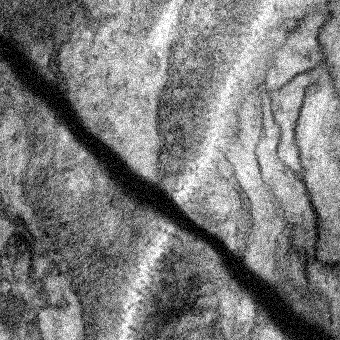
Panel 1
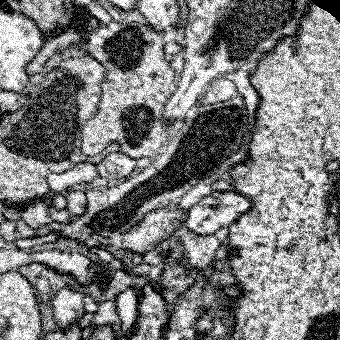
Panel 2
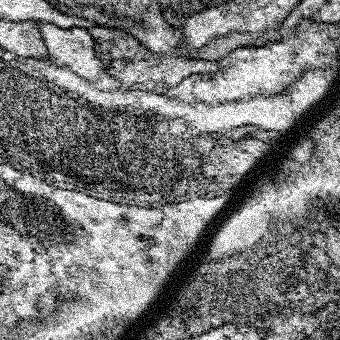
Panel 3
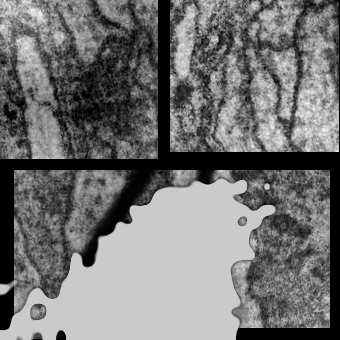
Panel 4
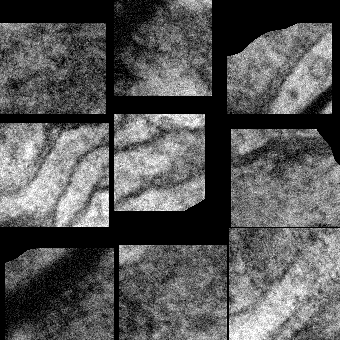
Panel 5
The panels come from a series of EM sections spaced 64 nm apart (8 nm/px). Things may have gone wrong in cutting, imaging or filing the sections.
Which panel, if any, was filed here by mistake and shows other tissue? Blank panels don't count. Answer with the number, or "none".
2

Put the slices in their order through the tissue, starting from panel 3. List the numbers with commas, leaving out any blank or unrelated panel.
3, 1, 5, 4

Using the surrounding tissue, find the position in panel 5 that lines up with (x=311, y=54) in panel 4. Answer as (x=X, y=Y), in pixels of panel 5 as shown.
(x=164, y=151)

